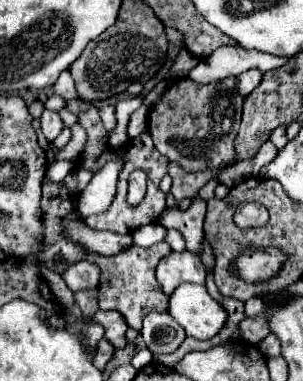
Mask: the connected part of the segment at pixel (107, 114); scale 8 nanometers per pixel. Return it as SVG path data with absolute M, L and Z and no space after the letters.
M98 104L98 112L100 112L100 118L104 122L104 128L106 130L112 130L116 126L116 108L112 104Z

